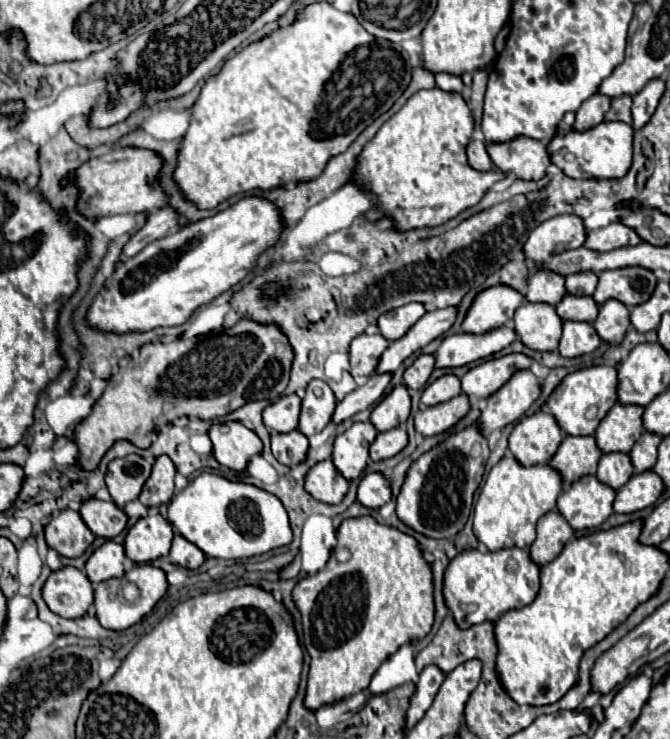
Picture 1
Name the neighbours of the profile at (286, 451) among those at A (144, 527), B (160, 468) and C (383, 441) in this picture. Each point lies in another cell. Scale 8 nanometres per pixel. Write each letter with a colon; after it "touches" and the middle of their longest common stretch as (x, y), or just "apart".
A: apart
B: apart
C: apart

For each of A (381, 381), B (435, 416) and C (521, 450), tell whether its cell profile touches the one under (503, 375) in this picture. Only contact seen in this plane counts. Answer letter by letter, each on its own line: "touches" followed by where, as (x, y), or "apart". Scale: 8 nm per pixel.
A: apart
B: touches (466, 395)
C: apart

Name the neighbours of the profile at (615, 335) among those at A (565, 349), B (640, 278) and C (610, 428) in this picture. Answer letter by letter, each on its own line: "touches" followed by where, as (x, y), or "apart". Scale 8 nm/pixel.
A: touches (597, 333)
B: touches (617, 300)
C: apart

